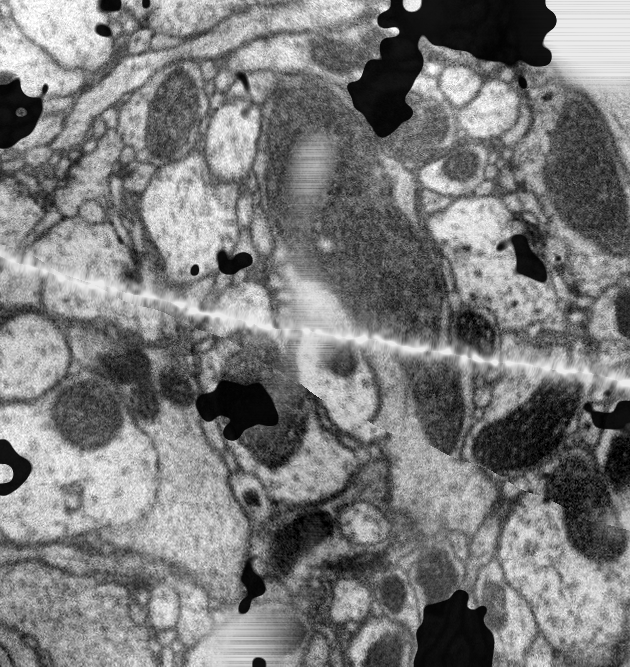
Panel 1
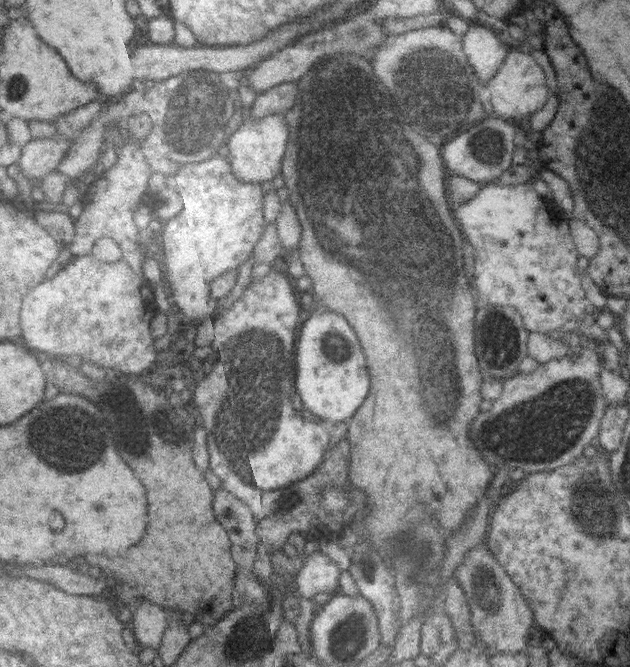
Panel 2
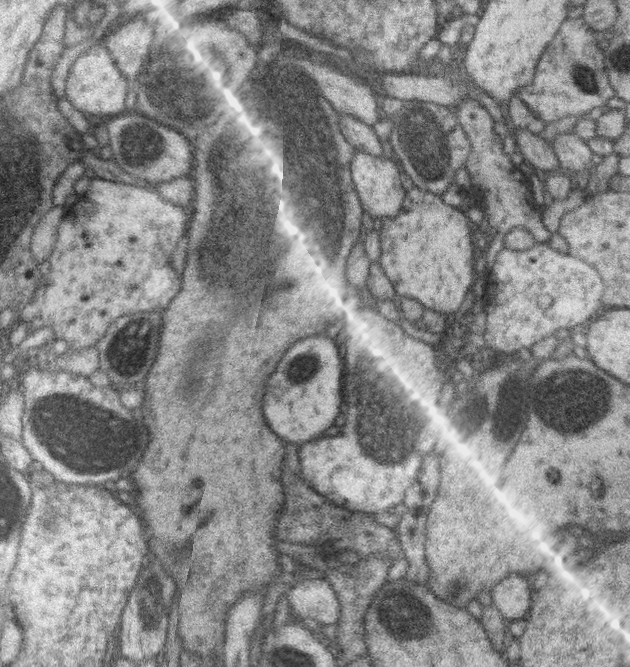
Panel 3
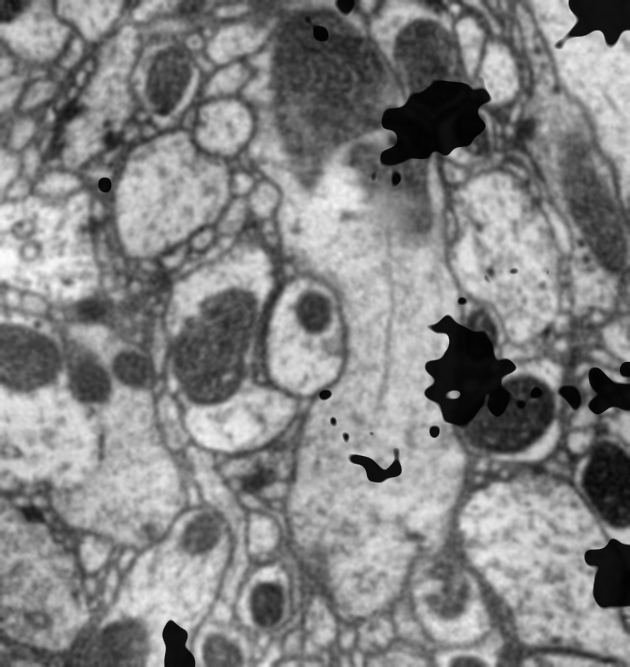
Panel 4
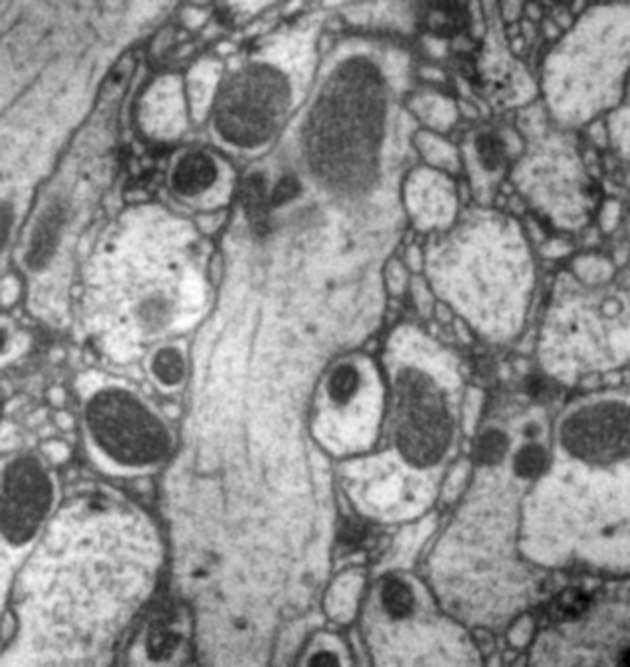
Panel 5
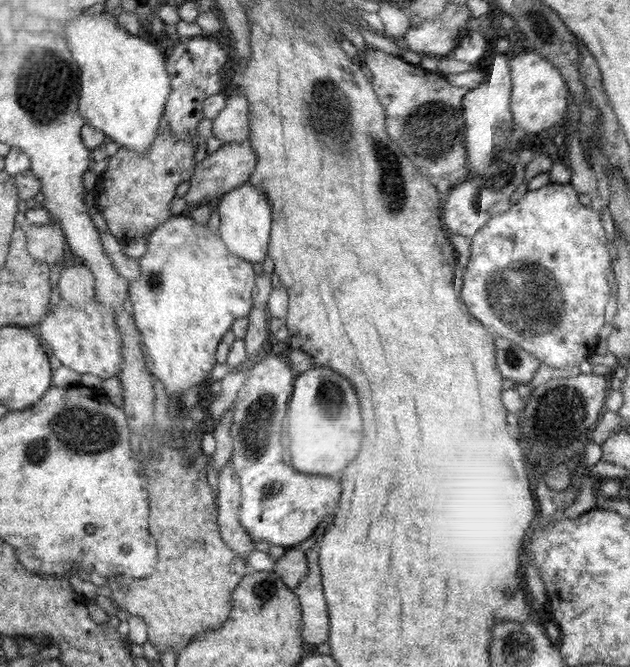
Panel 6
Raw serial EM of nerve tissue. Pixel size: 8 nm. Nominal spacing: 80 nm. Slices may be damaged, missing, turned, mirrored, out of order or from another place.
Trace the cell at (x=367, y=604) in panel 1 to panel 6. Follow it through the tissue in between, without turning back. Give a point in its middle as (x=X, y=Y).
(x=317, y=623)

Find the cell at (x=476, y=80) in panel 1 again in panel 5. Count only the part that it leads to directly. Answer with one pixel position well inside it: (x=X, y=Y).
(x=202, y=79)

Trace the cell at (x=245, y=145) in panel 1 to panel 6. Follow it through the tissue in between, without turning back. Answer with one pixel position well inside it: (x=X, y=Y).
(x=246, y=217)

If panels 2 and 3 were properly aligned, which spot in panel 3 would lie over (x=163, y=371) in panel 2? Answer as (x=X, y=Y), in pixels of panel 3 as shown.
(x=477, y=350)

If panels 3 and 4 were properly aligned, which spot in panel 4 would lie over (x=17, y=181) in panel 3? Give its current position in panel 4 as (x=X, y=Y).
(x=574, y=176)

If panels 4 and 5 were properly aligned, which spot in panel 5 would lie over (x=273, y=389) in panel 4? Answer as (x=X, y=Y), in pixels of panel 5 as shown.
(x=364, y=450)

